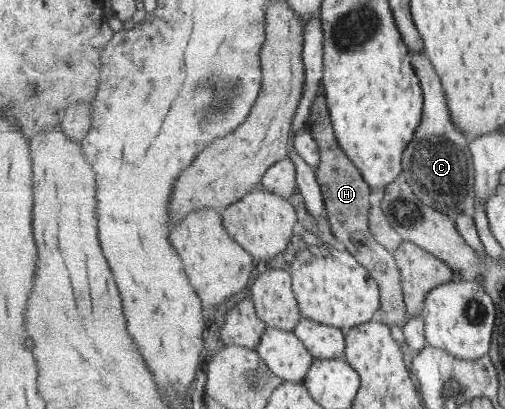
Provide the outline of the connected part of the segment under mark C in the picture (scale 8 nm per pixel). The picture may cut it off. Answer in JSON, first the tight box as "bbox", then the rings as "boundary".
{"bbox":[402,50,475,221],"boundary":[[[410,50],[410,54],[411,63],[421,80],[425,103],[422,122],[404,151],[402,177],[411,184],[424,204],[455,221],[464,212],[472,213],[475,208],[475,160],[472,158],[470,138],[453,121],[443,82],[436,74],[430,57],[424,51]]]}

